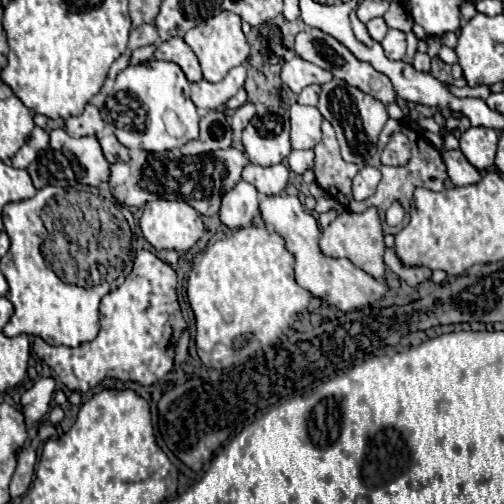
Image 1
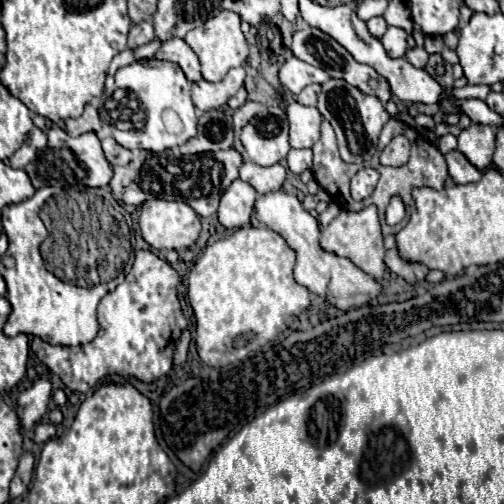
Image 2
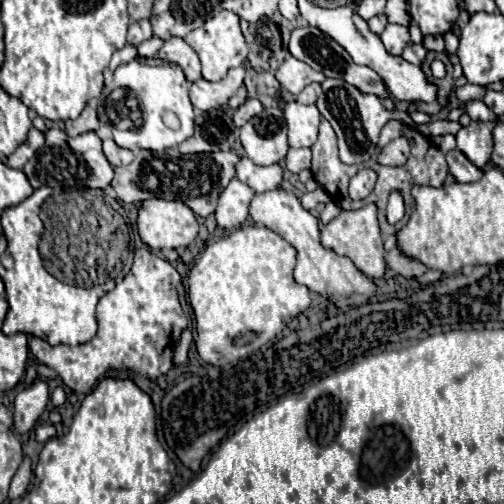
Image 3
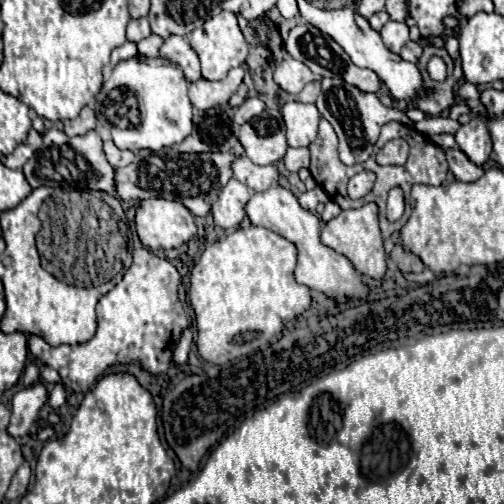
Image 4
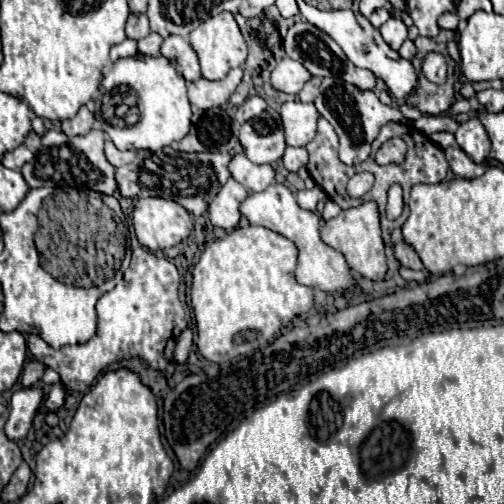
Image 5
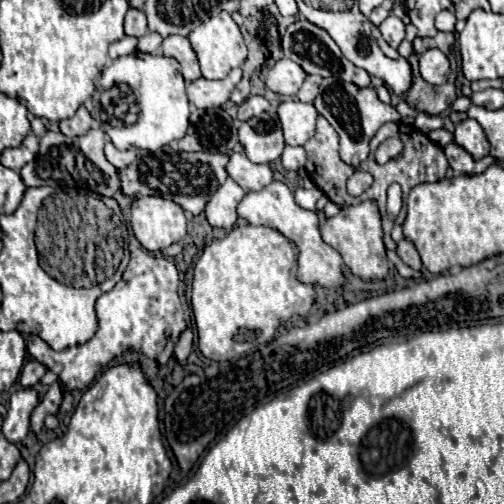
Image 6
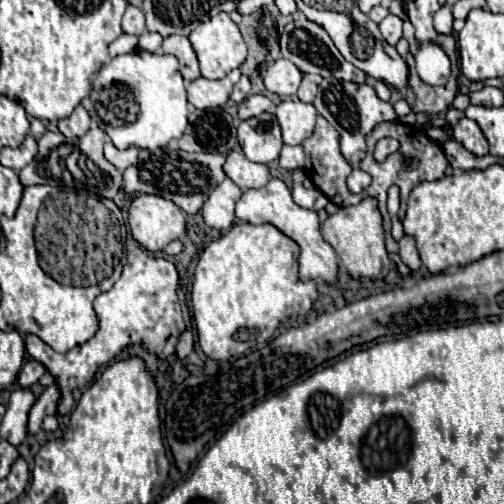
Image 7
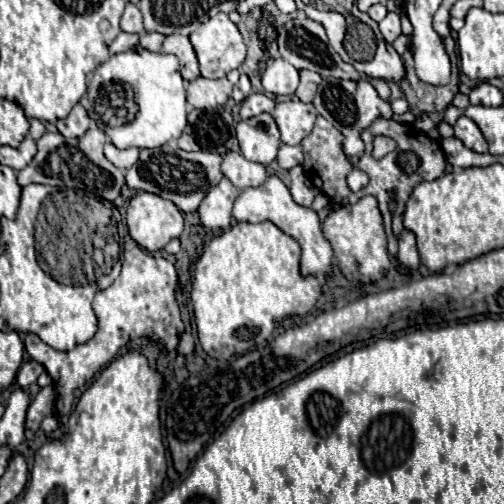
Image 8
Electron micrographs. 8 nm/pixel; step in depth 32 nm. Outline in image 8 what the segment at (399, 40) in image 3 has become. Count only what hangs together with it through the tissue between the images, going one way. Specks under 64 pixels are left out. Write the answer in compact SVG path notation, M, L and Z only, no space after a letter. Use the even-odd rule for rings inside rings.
M388 12L388 16L380 22L380 32L386 38L386 42L392 44L396 40L396 36L402 34L402 30L400 30L400 16Z

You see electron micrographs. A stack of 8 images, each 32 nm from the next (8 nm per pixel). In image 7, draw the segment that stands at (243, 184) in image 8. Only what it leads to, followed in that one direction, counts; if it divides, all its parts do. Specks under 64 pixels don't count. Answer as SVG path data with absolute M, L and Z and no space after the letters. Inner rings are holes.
M230 152L228 160L224 164L224 172L230 180L234 180L242 190L250 190L250 188L262 188L264 184L268 184L270 170L266 164L256 164L250 162L244 154L238 152Z

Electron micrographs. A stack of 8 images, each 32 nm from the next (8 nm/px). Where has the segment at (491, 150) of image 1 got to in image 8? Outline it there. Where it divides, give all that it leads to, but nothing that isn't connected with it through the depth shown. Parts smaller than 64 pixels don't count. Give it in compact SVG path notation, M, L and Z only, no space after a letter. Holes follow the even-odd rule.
M460 116L458 122L454 124L454 138L458 138L466 148L470 148L478 154L488 152L488 142L484 140L480 128L468 116Z

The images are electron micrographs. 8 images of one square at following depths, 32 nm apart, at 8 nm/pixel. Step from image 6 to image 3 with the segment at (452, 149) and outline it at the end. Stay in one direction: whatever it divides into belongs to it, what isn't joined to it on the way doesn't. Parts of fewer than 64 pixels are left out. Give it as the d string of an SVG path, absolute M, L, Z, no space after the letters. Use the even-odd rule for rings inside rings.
M450 150L446 154L446 162L456 182L476 182L482 178L482 170L476 168L460 150Z

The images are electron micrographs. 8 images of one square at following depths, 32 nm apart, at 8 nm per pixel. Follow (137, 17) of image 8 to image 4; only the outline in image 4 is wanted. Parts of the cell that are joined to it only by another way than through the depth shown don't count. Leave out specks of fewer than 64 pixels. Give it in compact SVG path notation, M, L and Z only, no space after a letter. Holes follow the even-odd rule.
M140 18L140 20L130 20L128 24L128 30L126 30L126 36L130 42L138 44L140 40L148 38L152 34L150 30L150 24L148 24L148 18Z

